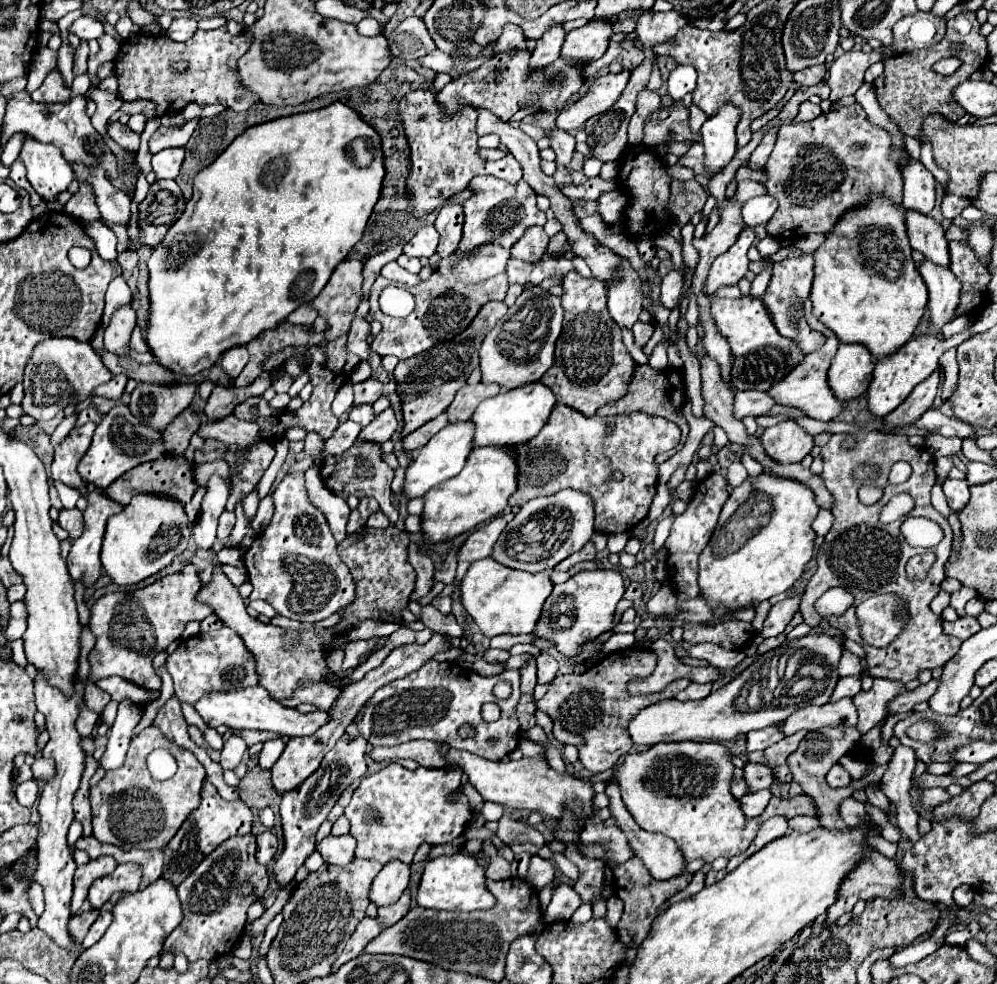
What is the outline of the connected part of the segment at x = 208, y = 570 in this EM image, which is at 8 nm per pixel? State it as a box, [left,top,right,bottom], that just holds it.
[189,555,215,587]

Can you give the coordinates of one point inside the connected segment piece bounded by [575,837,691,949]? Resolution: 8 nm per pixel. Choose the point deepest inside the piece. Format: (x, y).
(643, 895)

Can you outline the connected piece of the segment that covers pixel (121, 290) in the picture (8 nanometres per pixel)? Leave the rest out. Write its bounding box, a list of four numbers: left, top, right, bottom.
[103,277,131,325]

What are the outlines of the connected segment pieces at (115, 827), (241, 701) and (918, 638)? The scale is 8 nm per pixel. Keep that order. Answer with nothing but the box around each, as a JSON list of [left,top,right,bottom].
[[89,727,205,849],[193,685,329,737],[801,429,961,683]]

